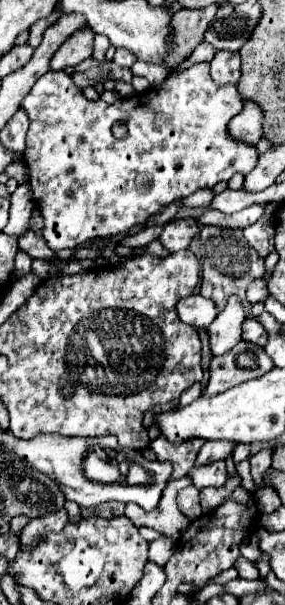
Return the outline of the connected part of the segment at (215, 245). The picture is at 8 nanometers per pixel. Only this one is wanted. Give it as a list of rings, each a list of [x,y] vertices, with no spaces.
[[[205,225],[201,229],[201,295],[209,297],[217,311],[223,311],[227,305],[227,299],[231,295],[239,295],[243,307],[245,307],[245,317],[251,319],[251,303],[247,301],[247,287],[255,279],[265,277],[265,259],[247,245],[247,239],[243,237],[241,231],[225,231],[213,225]]]

